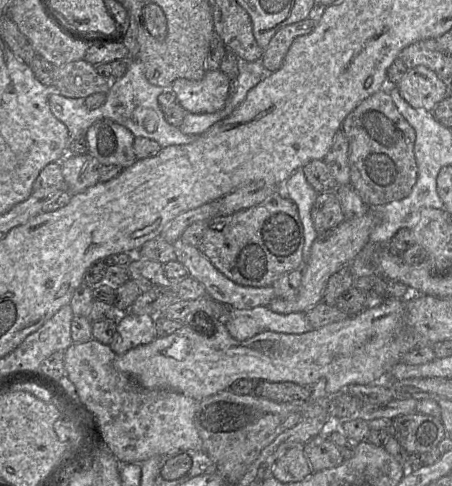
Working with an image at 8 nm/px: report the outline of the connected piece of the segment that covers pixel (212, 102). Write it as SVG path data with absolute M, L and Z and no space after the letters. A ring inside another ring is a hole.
M217 69L206 71L200 80L178 78L169 87L169 90L175 94L179 104L185 109L186 112L200 114L214 113L221 110L230 95L230 88L231 80L229 77Z

